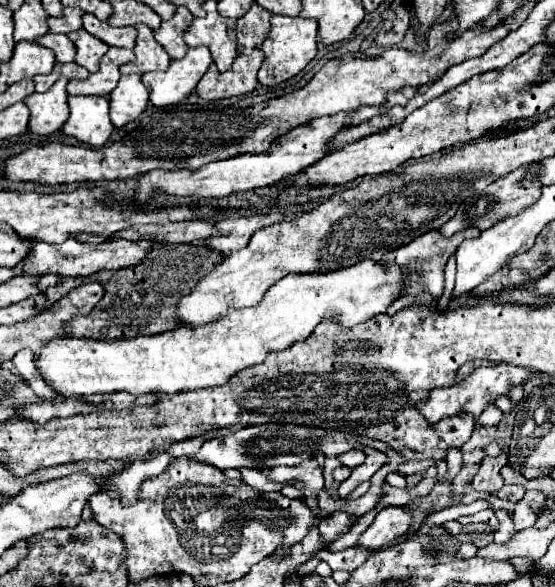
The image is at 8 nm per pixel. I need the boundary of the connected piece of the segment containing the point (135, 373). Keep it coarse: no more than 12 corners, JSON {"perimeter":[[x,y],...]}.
{"perimeter":[[398,266],[288,274],[198,328],[90,340],[34,358],[56,394],[224,384],[306,340],[330,312],[386,312]]}

